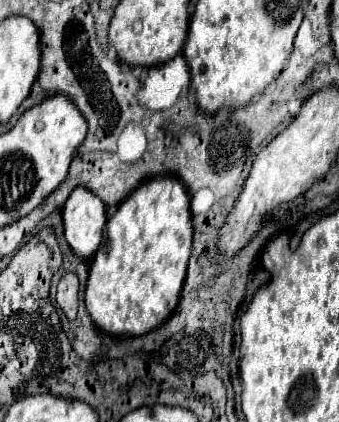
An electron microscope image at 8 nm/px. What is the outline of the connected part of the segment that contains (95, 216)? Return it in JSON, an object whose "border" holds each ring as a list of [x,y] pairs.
{"border":[[[78,186],[62,208],[64,234],[78,258],[92,258],[102,242],[106,224],[106,206],[88,188]]]}

